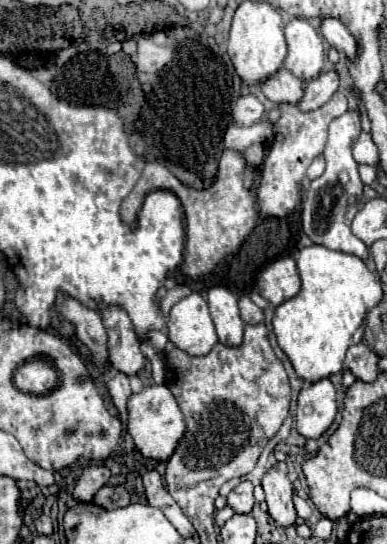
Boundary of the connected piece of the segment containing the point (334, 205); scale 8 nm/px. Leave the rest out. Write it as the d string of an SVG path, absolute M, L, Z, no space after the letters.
M346 111L342 117L334 119L328 129L328 143L324 149L326 171L312 181L310 189L302 201L302 229L318 245L324 245L332 251L344 251L356 255L364 261L370 261L368 247L352 235L350 223L358 213L358 201L362 197L362 181L358 175L358 163L352 157L352 145L360 135L360 115L358 111Z

